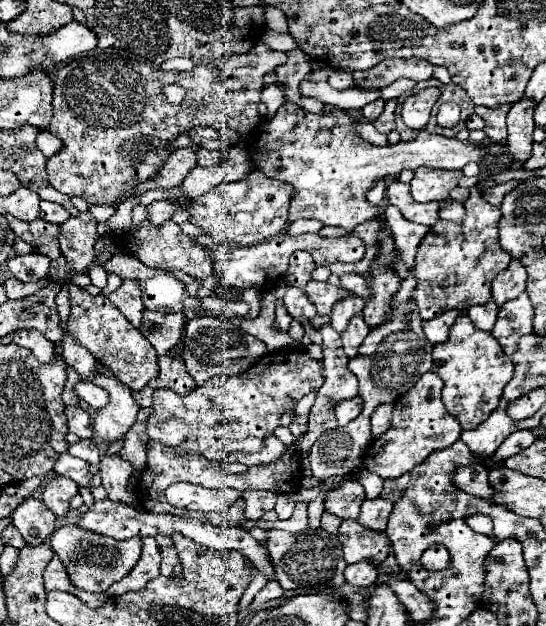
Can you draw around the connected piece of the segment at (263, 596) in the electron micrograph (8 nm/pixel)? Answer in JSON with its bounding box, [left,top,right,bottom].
[248,580,284,610]

